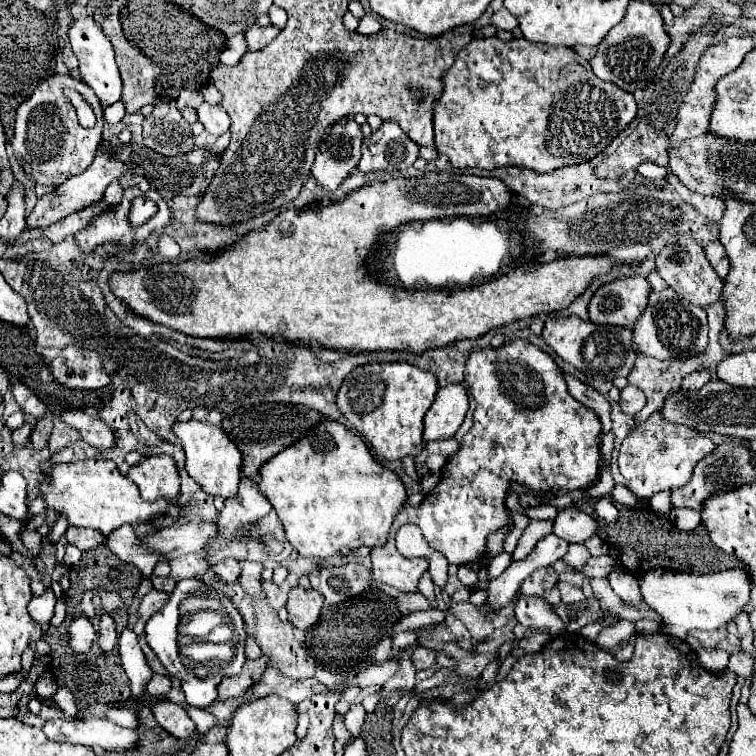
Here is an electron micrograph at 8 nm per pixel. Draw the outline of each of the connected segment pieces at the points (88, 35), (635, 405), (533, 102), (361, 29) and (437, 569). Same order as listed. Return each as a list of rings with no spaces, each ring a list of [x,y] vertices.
[[[80,16],[72,22],[72,26],[68,30],[68,36],[70,36],[72,52],[76,54],[76,58],[80,62],[82,80],[96,92],[100,104],[110,106],[110,104],[118,102],[122,98],[122,78],[120,78],[120,72],[118,72],[118,66],[116,66],[112,44],[102,34],[102,28],[96,26],[90,16]]]
[[[626,386],[626,388],[620,392],[618,404],[620,404],[620,410],[622,410],[624,414],[634,416],[636,412],[640,412],[640,410],[644,408],[646,396],[644,396],[636,386]]]
[[[498,38],[472,40],[444,74],[442,84],[444,90],[434,102],[436,150],[438,154],[446,154],[458,170],[520,166],[534,172],[554,172],[554,168],[588,162],[636,116],[634,96],[612,82],[596,78],[590,64],[572,48],[530,44],[524,38],[512,38],[508,42]]]
[[[364,16],[364,18],[360,20],[358,28],[356,28],[358,34],[374,34],[374,32],[378,32],[378,30],[380,30],[380,22],[378,22],[376,18],[372,18],[372,16]]]
[[[430,552],[428,556],[430,560],[430,574],[432,574],[432,580],[434,584],[438,586],[444,586],[446,584],[446,578],[448,578],[448,560],[440,556],[440,552]]]

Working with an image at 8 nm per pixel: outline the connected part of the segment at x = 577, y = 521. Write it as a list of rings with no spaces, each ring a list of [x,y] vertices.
[[[568,506],[562,508],[554,520],[554,530],[552,534],[566,540],[566,542],[584,542],[586,538],[590,538],[596,532],[596,520],[590,518],[588,514],[584,514],[582,510]]]

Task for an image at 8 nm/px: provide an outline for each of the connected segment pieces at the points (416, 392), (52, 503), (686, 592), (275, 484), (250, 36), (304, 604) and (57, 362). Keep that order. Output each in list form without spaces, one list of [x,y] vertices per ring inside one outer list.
[[[406,362],[366,364],[352,370],[338,390],[336,404],[350,424],[374,446],[374,452],[386,460],[418,456],[422,446],[422,420],[434,402],[438,382],[432,372],[420,370]]]
[[[100,458],[48,466],[46,480],[38,484],[38,496],[44,498],[48,512],[54,512],[56,516],[66,516],[70,526],[94,528],[102,534],[108,534],[122,524],[148,522],[156,516],[166,514],[166,510],[172,506],[172,502],[168,500],[142,500],[136,484],[122,476],[112,460]]]
[[[652,570],[646,572],[640,578],[640,590],[644,596],[644,602],[656,610],[664,618],[664,628],[668,634],[676,638],[686,638],[686,632],[692,628],[700,630],[718,630],[720,626],[726,626],[728,622],[736,620],[740,612],[744,612],[744,606],[750,602],[750,586],[748,586],[748,574],[742,570],[722,570],[722,572],[708,572],[708,574],[676,574],[676,572],[660,572]]]
[[[322,420],[304,436],[304,440],[290,444],[278,456],[272,456],[266,464],[262,464],[258,490],[262,490],[262,494],[270,500],[280,522],[284,524],[286,542],[300,556],[320,560],[338,554],[342,548],[374,548],[386,544],[392,522],[406,502],[406,490],[400,478],[372,458],[362,436],[334,420]]]
[[[252,26],[244,32],[244,38],[246,38],[246,46],[248,50],[262,50],[266,44],[270,44],[282,30],[278,26],[266,26],[266,28],[260,28],[260,26]]]
[[[292,588],[288,594],[288,620],[294,628],[310,628],[322,610],[324,596],[316,590],[304,590],[304,588]]]
[[[66,346],[52,360],[52,374],[66,388],[96,390],[110,384],[98,354],[80,346]]]

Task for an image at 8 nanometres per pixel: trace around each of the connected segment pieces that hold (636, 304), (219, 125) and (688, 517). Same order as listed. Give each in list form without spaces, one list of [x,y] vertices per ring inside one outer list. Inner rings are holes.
[[[640,276],[620,278],[612,284],[604,284],[600,290],[596,290],[590,302],[590,322],[632,330],[638,316],[642,316],[642,310],[646,310],[650,292],[652,288],[648,280]]]
[[[204,102],[196,112],[198,112],[198,120],[204,124],[204,128],[210,134],[222,136],[224,132],[228,132],[230,118],[228,118],[228,114],[220,106],[210,106],[210,104]]]
[[[672,508],[670,520],[682,530],[694,530],[700,524],[700,512],[690,508]]]

